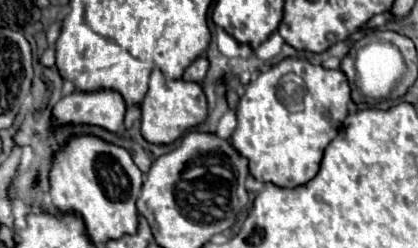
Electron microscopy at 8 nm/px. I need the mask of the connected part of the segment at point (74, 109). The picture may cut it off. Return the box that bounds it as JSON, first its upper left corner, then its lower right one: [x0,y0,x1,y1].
[53,90,125,132]

